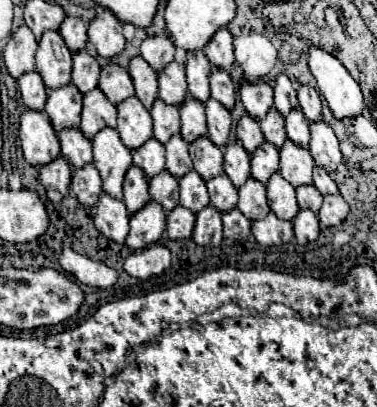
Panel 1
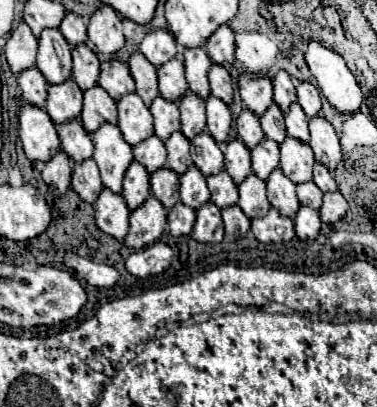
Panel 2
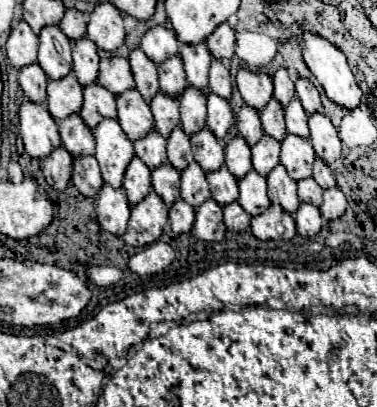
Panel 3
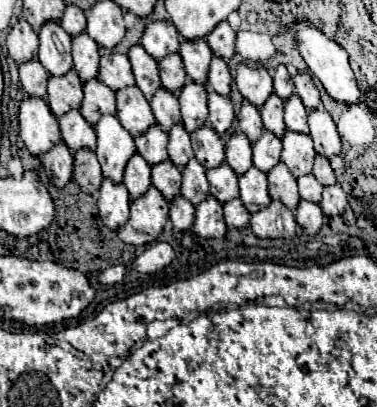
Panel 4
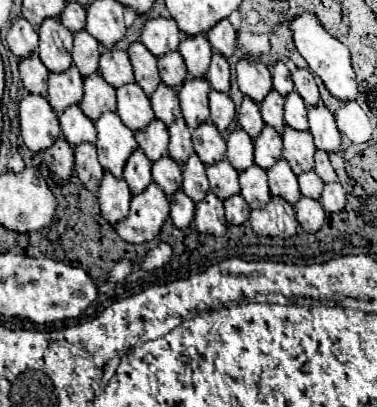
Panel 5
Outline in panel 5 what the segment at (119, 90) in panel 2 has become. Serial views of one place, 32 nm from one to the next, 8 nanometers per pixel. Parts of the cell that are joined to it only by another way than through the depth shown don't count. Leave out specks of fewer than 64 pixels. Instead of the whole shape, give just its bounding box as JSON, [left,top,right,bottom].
[100,50,134,88]

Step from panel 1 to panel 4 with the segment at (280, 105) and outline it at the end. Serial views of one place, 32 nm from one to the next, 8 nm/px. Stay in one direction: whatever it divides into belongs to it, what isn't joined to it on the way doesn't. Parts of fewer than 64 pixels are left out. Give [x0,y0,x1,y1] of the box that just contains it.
[274,66,294,102]

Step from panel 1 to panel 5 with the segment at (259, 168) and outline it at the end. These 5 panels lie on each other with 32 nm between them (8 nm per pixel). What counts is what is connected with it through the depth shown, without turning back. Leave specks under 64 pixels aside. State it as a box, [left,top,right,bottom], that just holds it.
[254,126,282,170]

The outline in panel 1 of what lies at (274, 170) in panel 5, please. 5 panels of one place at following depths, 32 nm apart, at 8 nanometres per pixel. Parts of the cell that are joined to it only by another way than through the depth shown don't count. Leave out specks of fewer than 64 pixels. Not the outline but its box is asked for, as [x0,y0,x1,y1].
[268,172,298,220]

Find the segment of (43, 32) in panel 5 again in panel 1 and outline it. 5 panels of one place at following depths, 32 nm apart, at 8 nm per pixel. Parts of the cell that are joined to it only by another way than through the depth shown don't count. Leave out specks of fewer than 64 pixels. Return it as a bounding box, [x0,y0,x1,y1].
[36,32,72,88]

